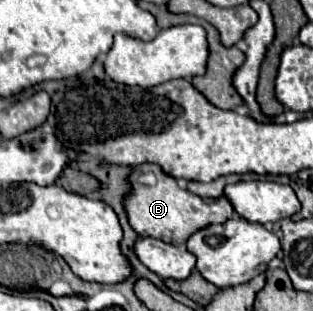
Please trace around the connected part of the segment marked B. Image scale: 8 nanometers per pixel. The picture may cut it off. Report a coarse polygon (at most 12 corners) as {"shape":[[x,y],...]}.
{"shape":[[157,168],[153,186],[123,196],[139,236],[183,244],[233,214],[225,196],[199,198]]}

